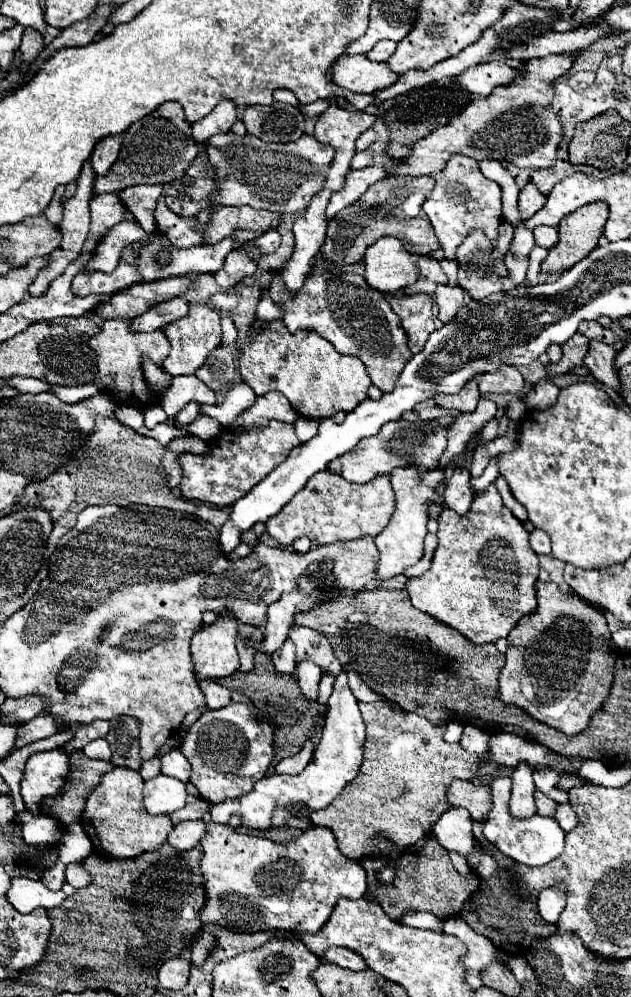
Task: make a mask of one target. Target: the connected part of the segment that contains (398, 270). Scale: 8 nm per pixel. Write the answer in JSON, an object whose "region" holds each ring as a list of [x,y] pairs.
{"region":[[[385,236],[365,252],[365,280],[383,294],[395,294],[421,278],[419,266],[399,238]]]}

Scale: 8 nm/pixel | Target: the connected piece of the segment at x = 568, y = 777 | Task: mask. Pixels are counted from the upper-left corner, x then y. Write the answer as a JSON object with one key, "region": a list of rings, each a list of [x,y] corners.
{"region":[[[561,774],[560,776],[559,787],[561,790],[571,790],[571,788],[583,786],[583,784],[587,784],[587,780],[585,778],[579,778],[575,774]]]}

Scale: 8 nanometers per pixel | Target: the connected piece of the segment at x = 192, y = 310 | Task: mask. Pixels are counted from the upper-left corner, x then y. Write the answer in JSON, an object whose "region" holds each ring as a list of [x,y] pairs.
{"region":[[[189,302],[189,314],[173,320],[171,324],[163,326],[165,338],[169,338],[171,342],[171,350],[169,356],[165,358],[165,362],[161,364],[163,370],[171,376],[189,376],[195,374],[195,370],[199,366],[203,366],[207,354],[217,348],[217,344],[221,344],[221,324],[219,324],[219,312],[215,308],[211,308],[209,304],[203,302]]]}

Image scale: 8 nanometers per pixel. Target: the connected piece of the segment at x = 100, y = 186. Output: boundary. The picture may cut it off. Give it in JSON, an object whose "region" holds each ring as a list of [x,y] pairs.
{"region":[[[167,102],[125,132],[117,162],[111,166],[107,176],[95,178],[93,190],[95,194],[105,194],[121,192],[123,188],[139,184],[167,184],[175,178],[181,178],[197,154],[199,146],[191,138],[191,124],[185,120],[183,108],[177,102]]]}

